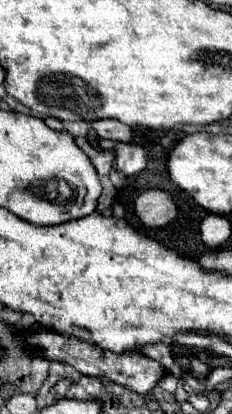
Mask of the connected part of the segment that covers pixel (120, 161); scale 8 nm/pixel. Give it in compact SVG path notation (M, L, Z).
M101 139L99 145L101 145L101 149L107 149L107 151L115 153L115 167L119 171L123 171L125 175L141 173L147 165L147 157L145 157L145 151L143 151L141 145L107 141L107 139Z

